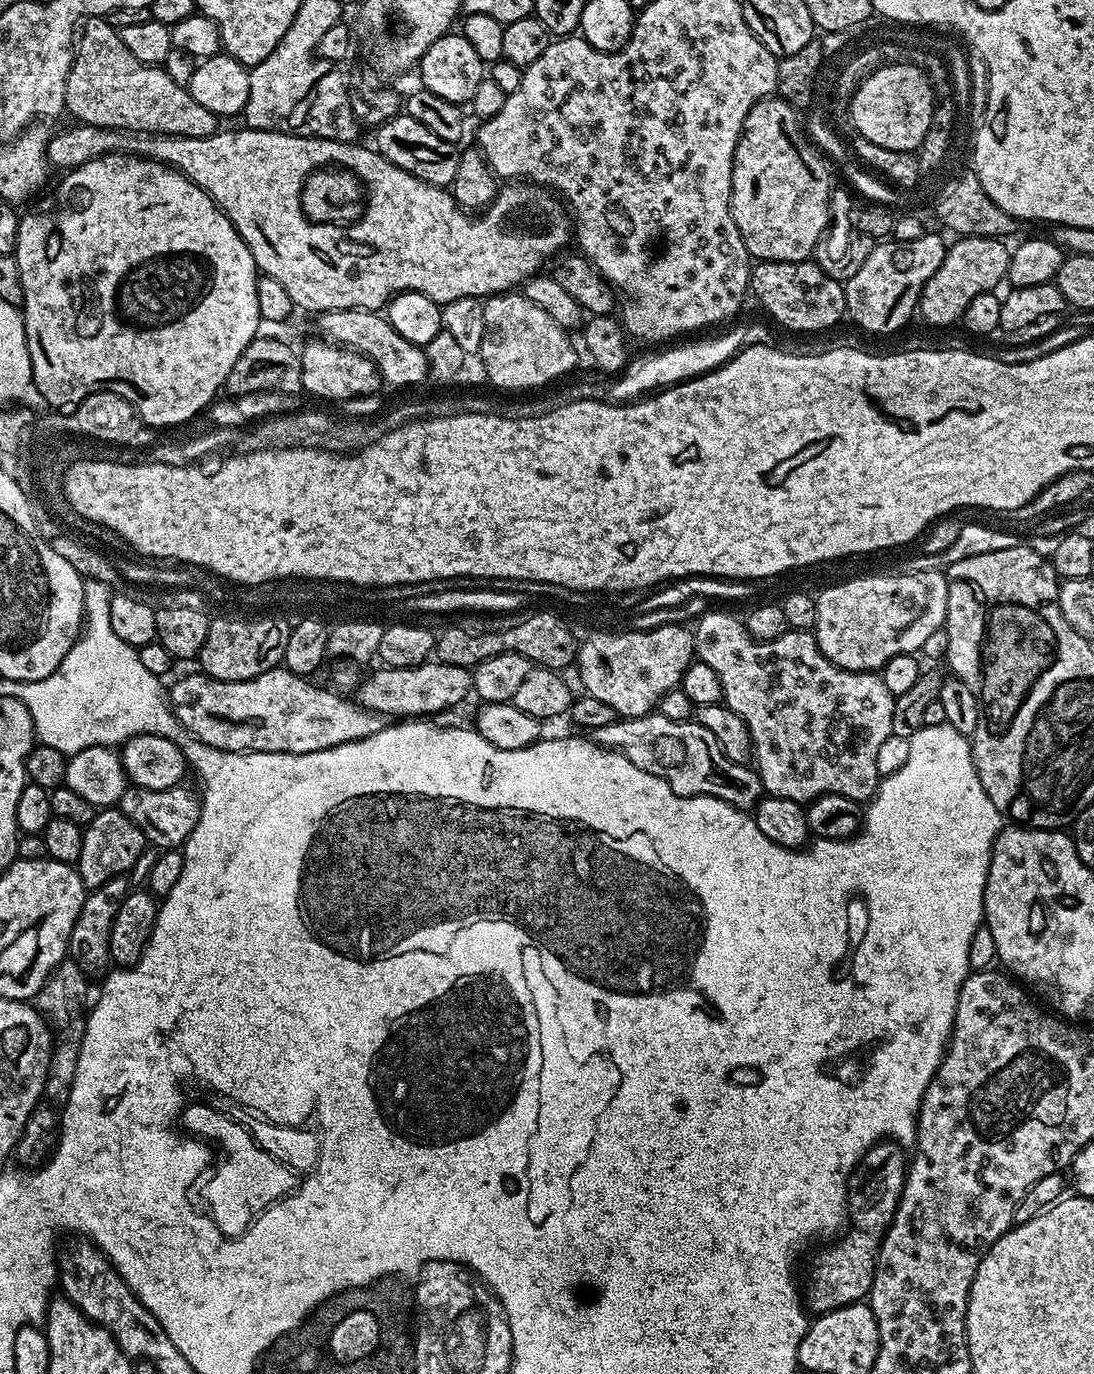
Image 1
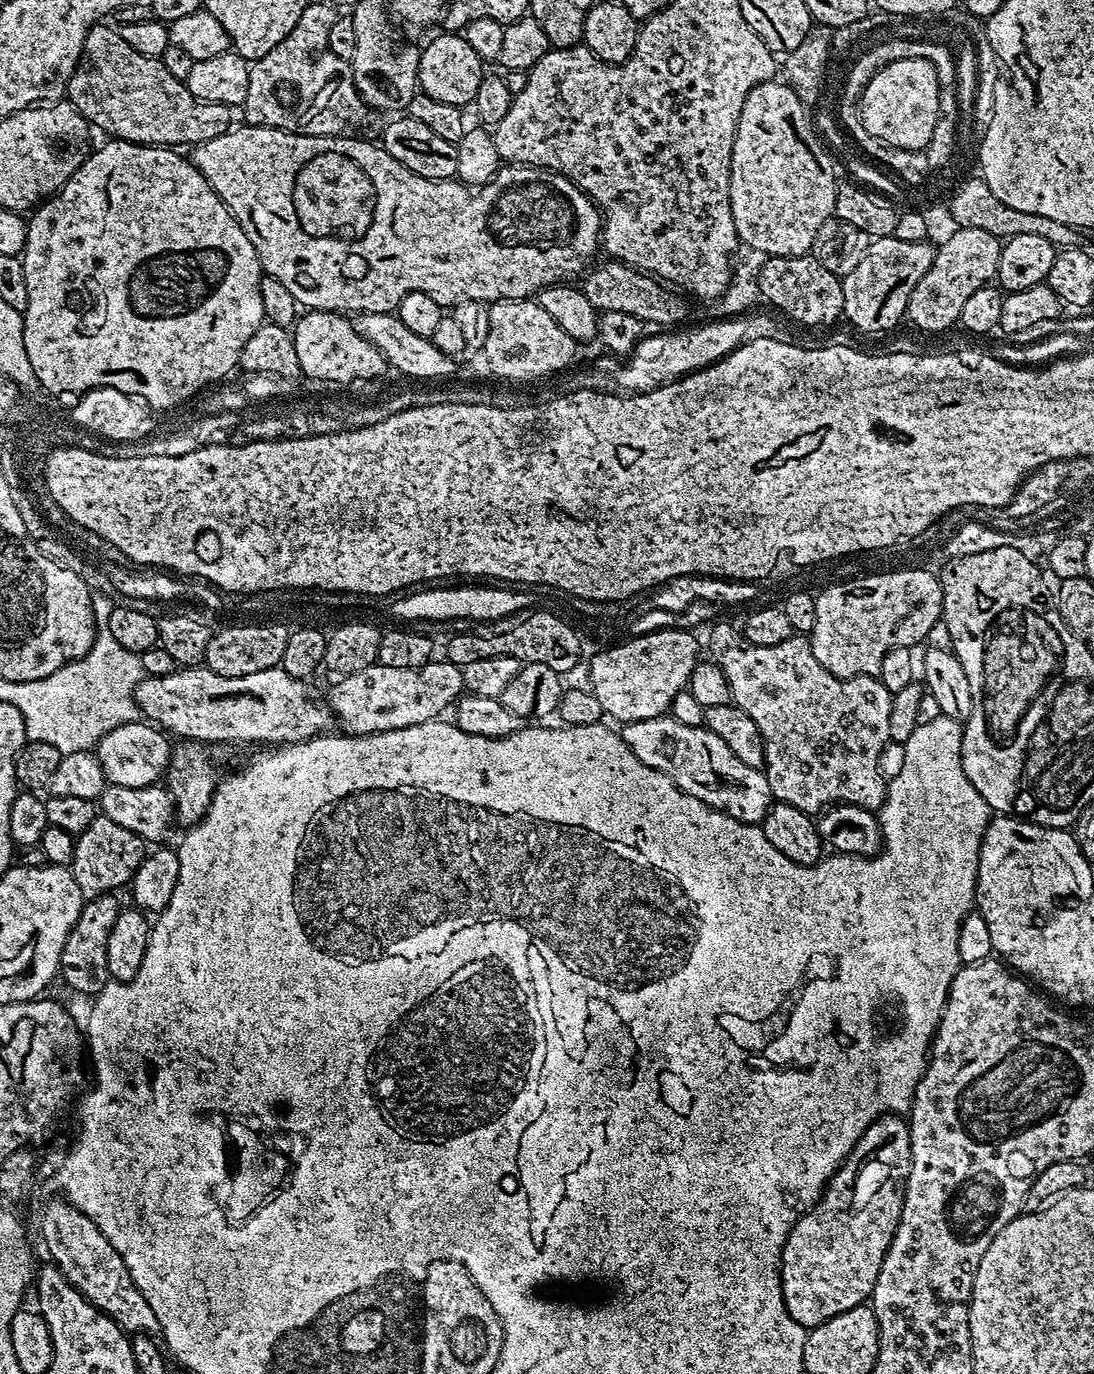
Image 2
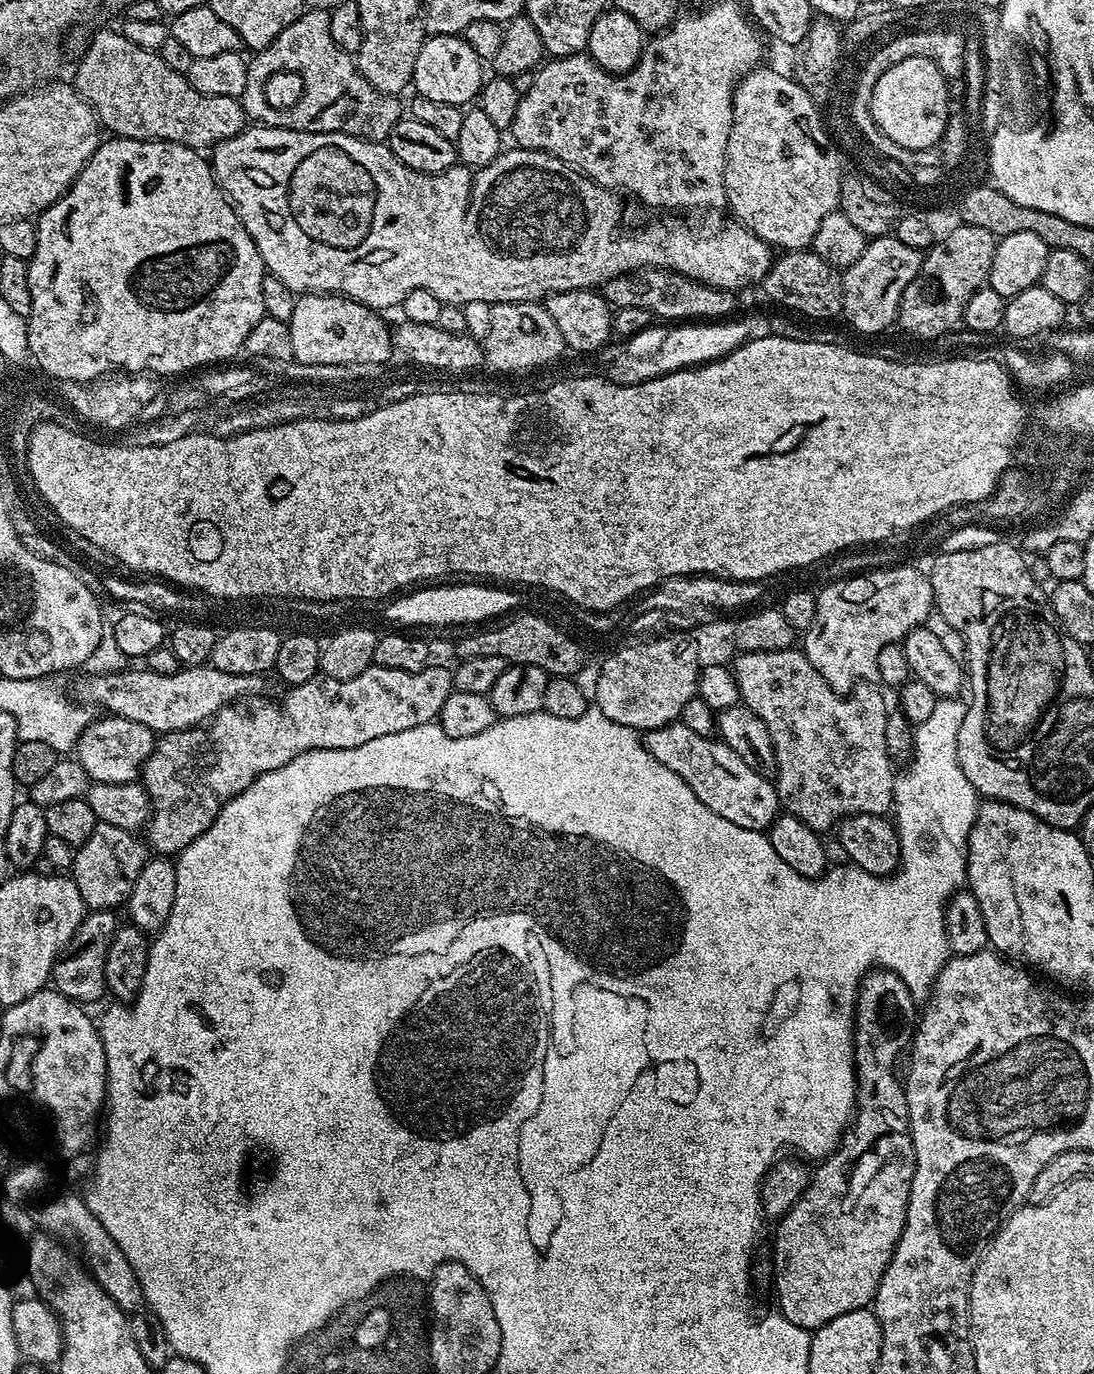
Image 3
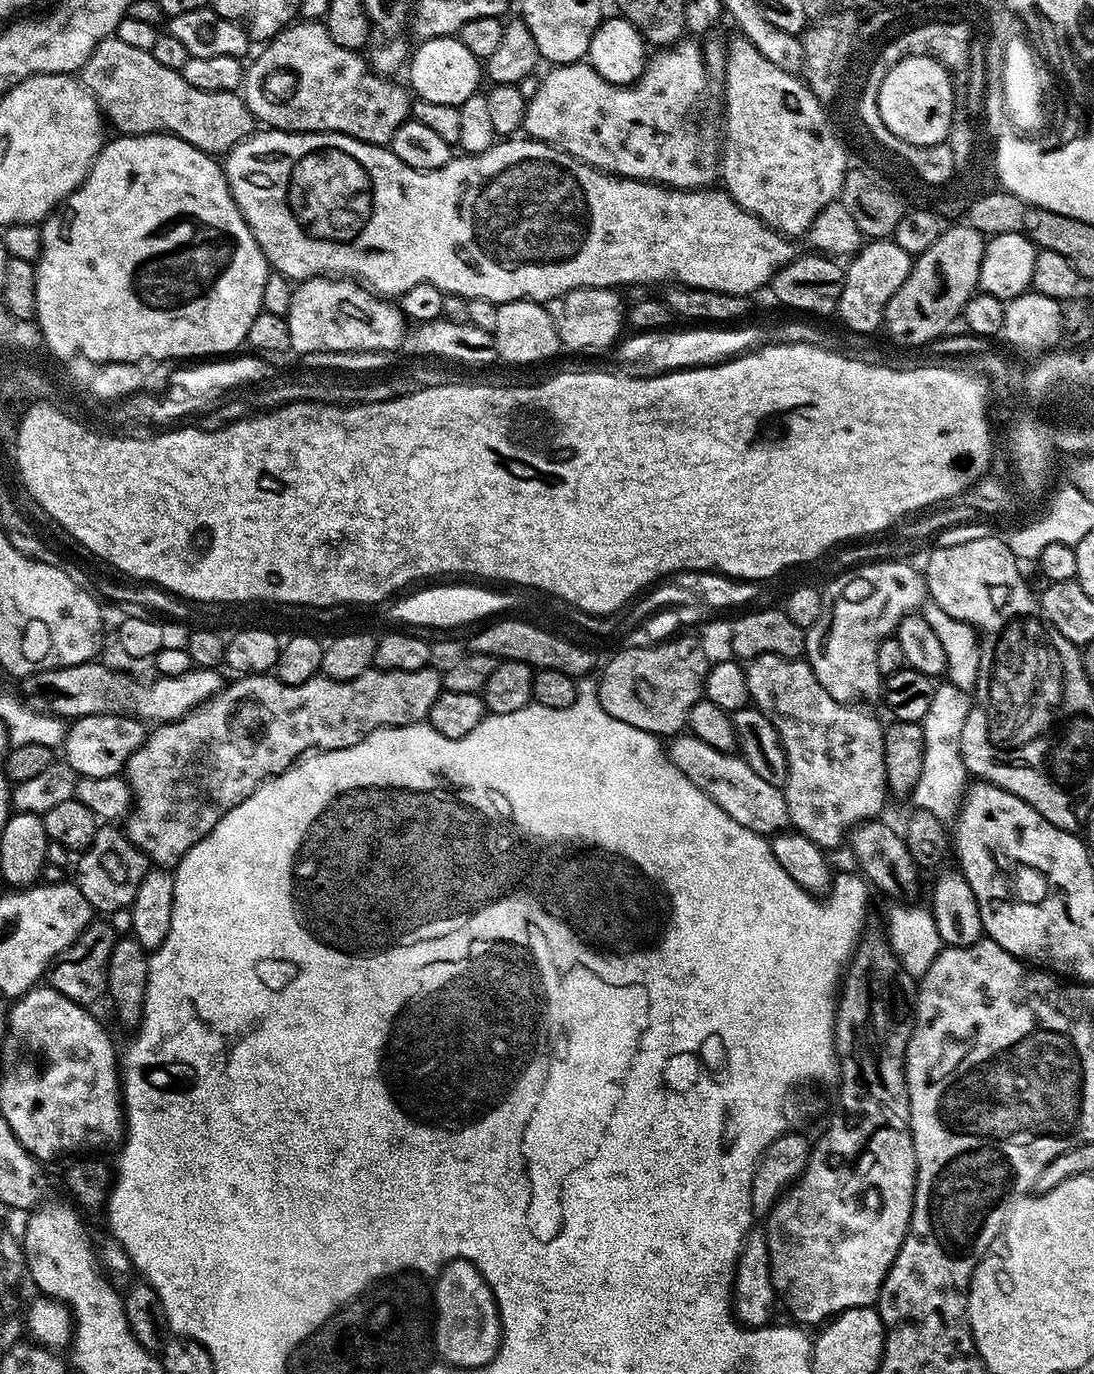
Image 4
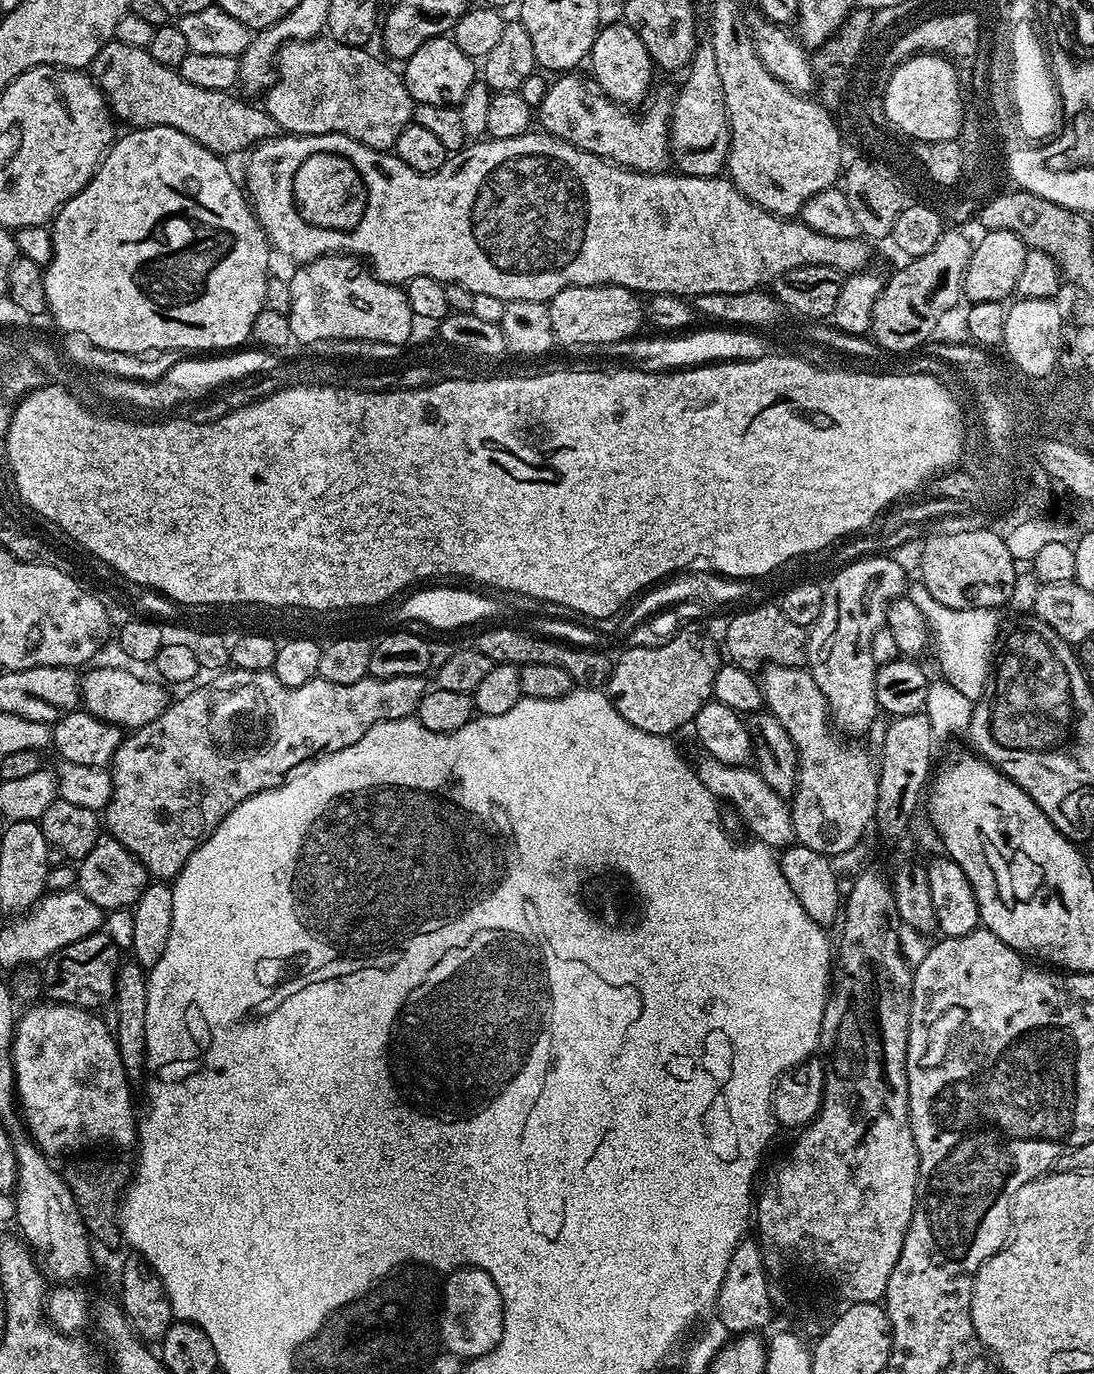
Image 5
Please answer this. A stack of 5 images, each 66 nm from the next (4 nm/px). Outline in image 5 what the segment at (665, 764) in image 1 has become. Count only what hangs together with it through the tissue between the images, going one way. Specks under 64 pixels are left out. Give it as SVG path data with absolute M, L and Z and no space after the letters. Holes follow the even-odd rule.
M704 758L701 764L695 765L698 778L706 790L715 796L717 801L729 804L744 819L744 824L753 832L755 839L773 850L792 847L794 834L794 818L789 801L783 796L774 794L770 786L766 786L763 778L756 773L755 767L739 764L723 764L711 758Z

